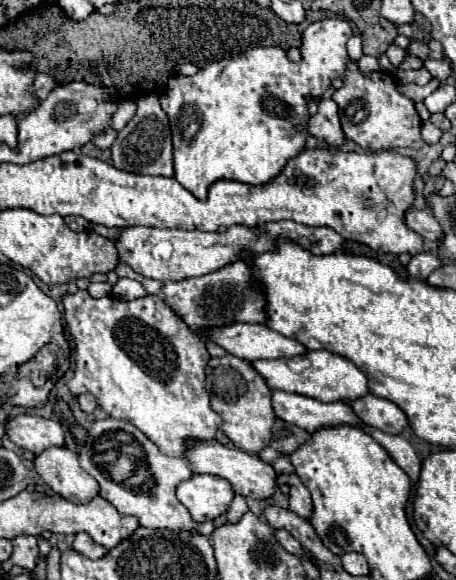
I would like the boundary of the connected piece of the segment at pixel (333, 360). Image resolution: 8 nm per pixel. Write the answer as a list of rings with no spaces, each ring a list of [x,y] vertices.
[[[324,349],[306,351],[306,355],[302,355],[298,359],[304,359],[304,357],[306,357],[306,367],[302,371],[292,369],[292,359],[258,359],[258,361],[252,361],[250,365],[264,377],[264,381],[270,389],[306,395],[306,397],[312,397],[312,399],[318,399],[324,403],[354,401],[360,395],[368,393],[366,375],[352,361],[348,361],[340,355],[332,355],[330,351],[324,351]]]

